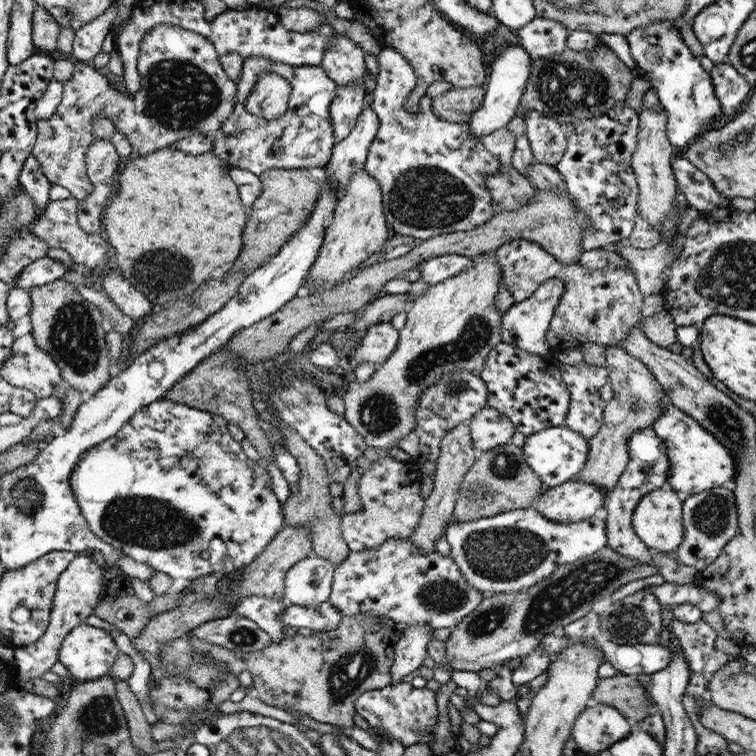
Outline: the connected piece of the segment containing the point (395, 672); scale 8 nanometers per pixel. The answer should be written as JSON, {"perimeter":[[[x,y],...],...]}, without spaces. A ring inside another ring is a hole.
{"perimeter":[[[419,624],[403,628],[403,635],[395,644],[394,662],[390,667],[391,684],[403,682],[402,678],[414,672],[428,656],[426,649],[435,628],[429,624]]]}

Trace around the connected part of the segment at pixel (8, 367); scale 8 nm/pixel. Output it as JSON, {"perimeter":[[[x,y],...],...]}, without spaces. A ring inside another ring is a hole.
{"perimeter":[[[31,332],[13,340],[10,357],[4,362],[1,369],[1,378],[6,382],[33,392],[38,399],[61,397],[66,391],[66,382],[61,374],[61,366],[53,356],[42,348]]]}

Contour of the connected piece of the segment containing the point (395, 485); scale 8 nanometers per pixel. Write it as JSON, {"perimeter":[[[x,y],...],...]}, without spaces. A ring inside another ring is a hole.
{"perimeter":[[[390,455],[374,461],[372,465],[359,465],[359,467],[362,469],[362,476],[358,478],[358,494],[364,506],[360,512],[343,513],[341,516],[341,535],[349,549],[354,552],[362,552],[366,549],[377,549],[378,545],[386,542],[389,538],[398,540],[410,538],[418,526],[425,506],[425,498],[421,495],[420,476],[414,474],[414,470],[410,470],[406,463],[398,461]]]}

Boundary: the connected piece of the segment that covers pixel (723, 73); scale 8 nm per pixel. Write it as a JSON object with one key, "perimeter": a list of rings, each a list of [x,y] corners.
{"perimeter":[[[730,63],[715,64],[709,75],[723,116],[731,118],[748,102],[754,86]]]}

